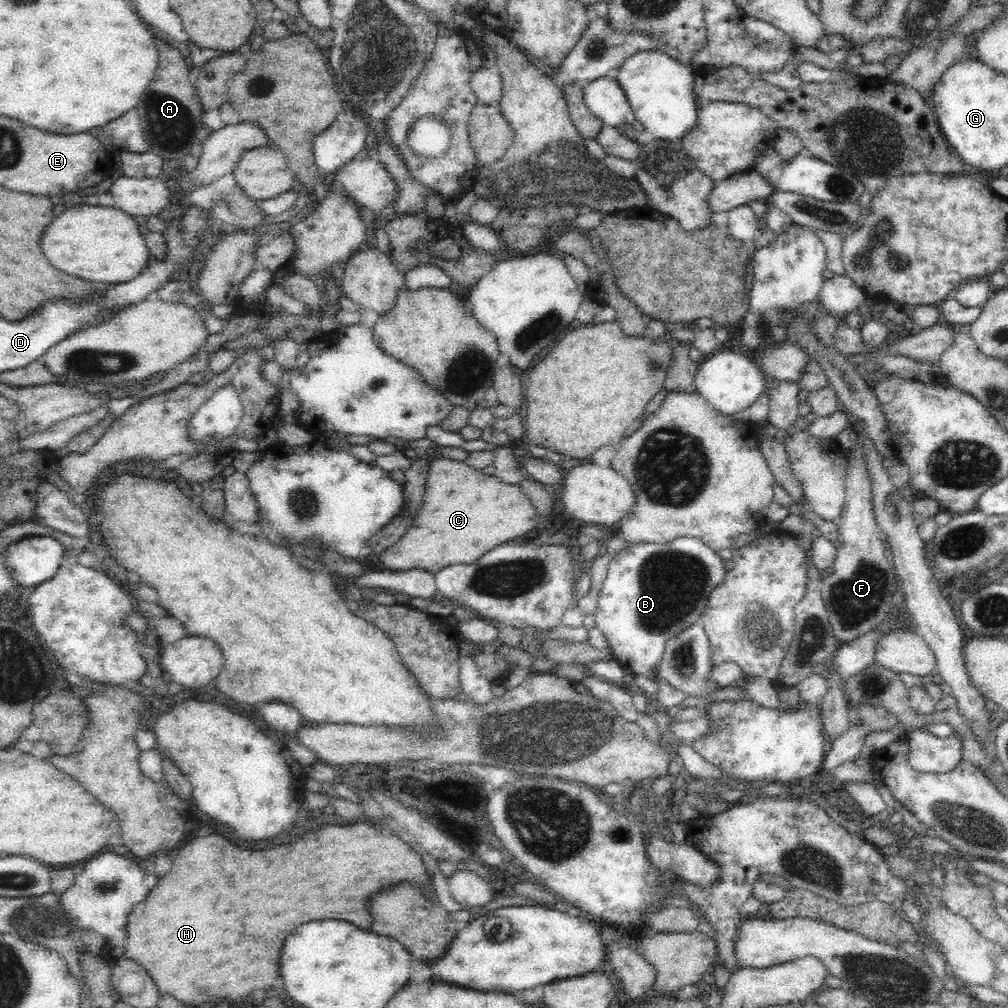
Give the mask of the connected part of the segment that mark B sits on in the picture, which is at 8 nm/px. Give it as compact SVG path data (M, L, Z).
M678 536L668 544L628 543L624 550L612 556L609 563L606 578L599 591L597 608L593 613L594 626L604 633L610 653L626 673L633 674L634 677L638 675L656 680L654 674L667 642L681 630L700 621L706 605L705 599L727 579L727 576L728 571L719 551L710 548L699 538Z

